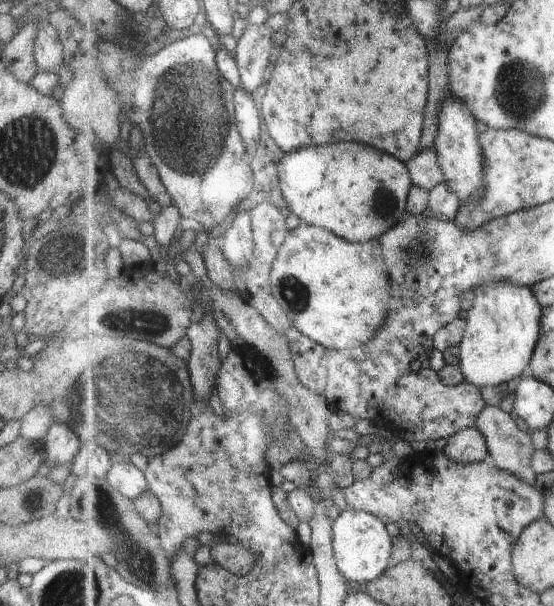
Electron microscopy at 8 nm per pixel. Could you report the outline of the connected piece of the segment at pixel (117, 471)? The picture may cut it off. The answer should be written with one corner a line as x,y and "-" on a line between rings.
126,459
116,460
108,479
118,491
122,491
133,502
140,499
142,495
146,495
150,489
145,471
131,462
128,463

